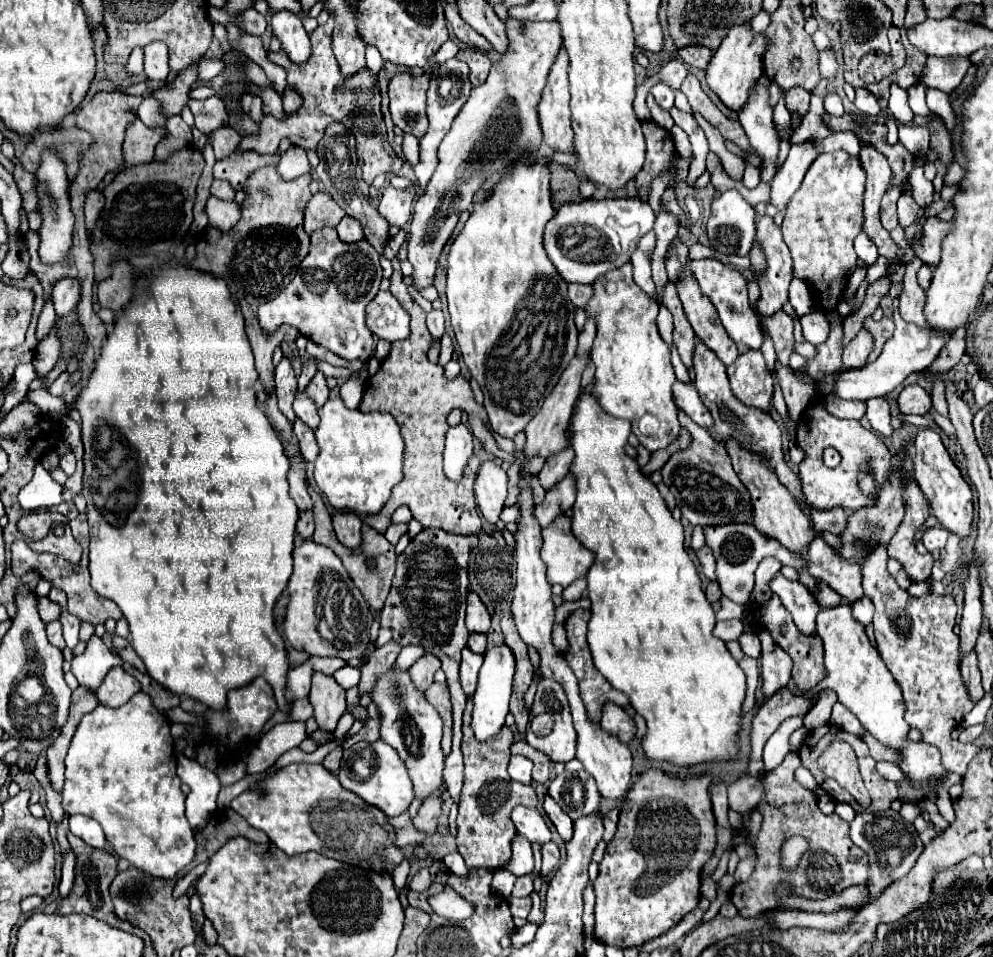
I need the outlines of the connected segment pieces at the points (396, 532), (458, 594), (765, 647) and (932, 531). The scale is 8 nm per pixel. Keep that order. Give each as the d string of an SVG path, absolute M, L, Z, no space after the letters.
M408 523L391 524L387 528L384 535L390 543L392 543L393 545L396 545L400 537L405 532L407 532L407 530L408 530Z
M424 529L420 531L406 551L398 557L396 575L392 581L392 589L382 609L382 627L394 629L394 639L400 645L422 645L428 653L436 655L442 661L442 669L446 673L446 681L452 695L454 705L454 741L452 751L446 757L444 783L454 803L460 801L460 789L464 783L464 761L462 761L462 711L466 705L466 693L460 687L458 665L460 651L466 647L468 629L464 625L464 609L468 595L468 557L470 551L478 545L476 535L452 535L442 529Z
M762 629L758 637L762 641L762 657L760 657L762 693L764 697L772 697L778 689L788 685L792 659L786 657L786 653L774 643L774 639L766 629Z
M930 527L930 529L926 529L926 533L922 537L922 543L924 543L924 547L928 551L934 551L934 549L944 549L946 539L948 539L948 531L946 529Z

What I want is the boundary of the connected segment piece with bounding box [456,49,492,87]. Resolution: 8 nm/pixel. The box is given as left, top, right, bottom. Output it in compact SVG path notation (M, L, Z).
M460 49L456 55L458 61L464 61L470 67L470 83L472 87L478 87L486 81L486 75L492 67L492 61L488 59L488 55L480 49Z

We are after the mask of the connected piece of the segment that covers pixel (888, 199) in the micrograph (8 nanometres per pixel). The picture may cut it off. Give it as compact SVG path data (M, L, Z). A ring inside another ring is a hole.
M888 189L882 197L882 205L880 205L880 219L882 219L882 225L886 229L894 229L898 227L898 215L896 215L896 189Z

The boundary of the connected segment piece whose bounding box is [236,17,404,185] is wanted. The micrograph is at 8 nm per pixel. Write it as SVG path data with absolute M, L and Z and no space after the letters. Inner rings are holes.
M330 17L326 25L318 27L314 33L310 33L312 57L304 65L292 63L284 51L278 51L278 53L268 51L268 59L286 69L288 87L292 87L294 91L300 93L302 105L296 113L292 113L292 115L286 113L284 121L266 115L262 119L260 131L256 135L244 135L236 151L256 151L260 155L274 153L278 149L278 143L282 141L282 137L290 139L298 147L314 149L316 147L316 133L324 133L328 123L332 123L332 121L342 121L344 125L348 125L352 129L352 133L356 137L356 153L358 153L358 159L364 161L364 167L362 167L364 181L368 185L372 185L374 177L380 173L398 173L404 165L404 159L400 159L388 143L386 125L384 125L384 117L380 111L382 97L380 97L376 79L370 75L370 71L364 69L364 71L356 73L356 77L342 79L340 67L338 67L336 57L330 47L332 29L334 29L334 19ZM340 81L342 81L344 89L334 89L334 87L340 87L338 85Z

